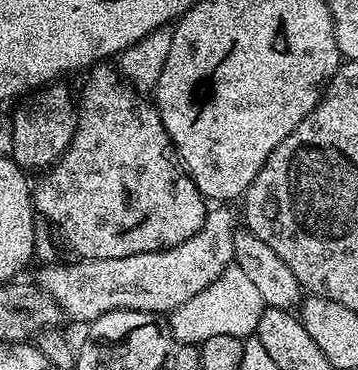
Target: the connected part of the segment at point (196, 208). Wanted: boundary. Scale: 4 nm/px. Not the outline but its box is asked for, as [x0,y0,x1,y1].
[34,66,210,260]

